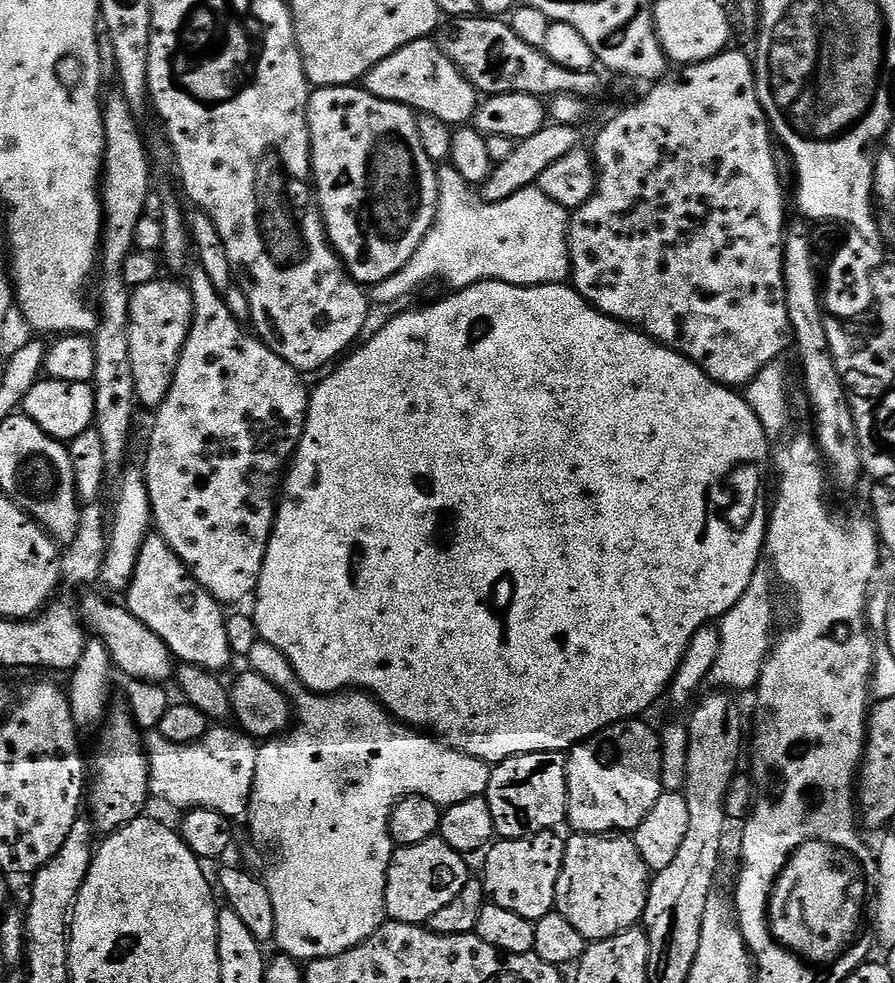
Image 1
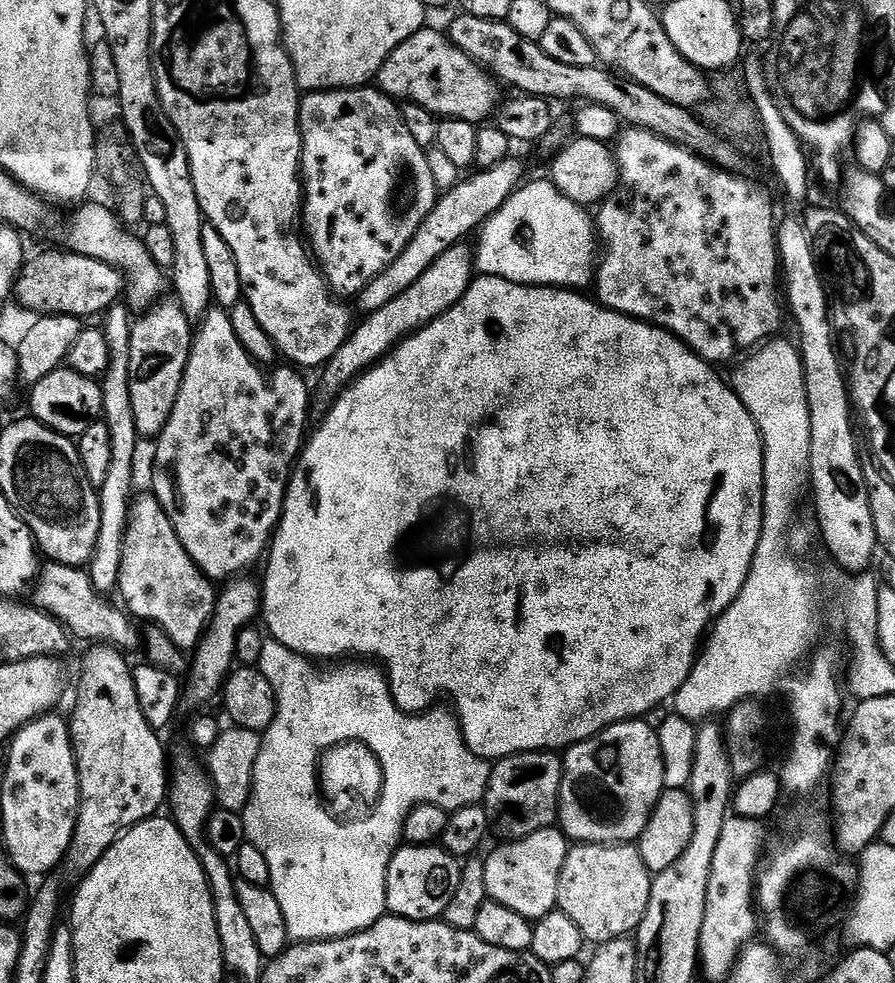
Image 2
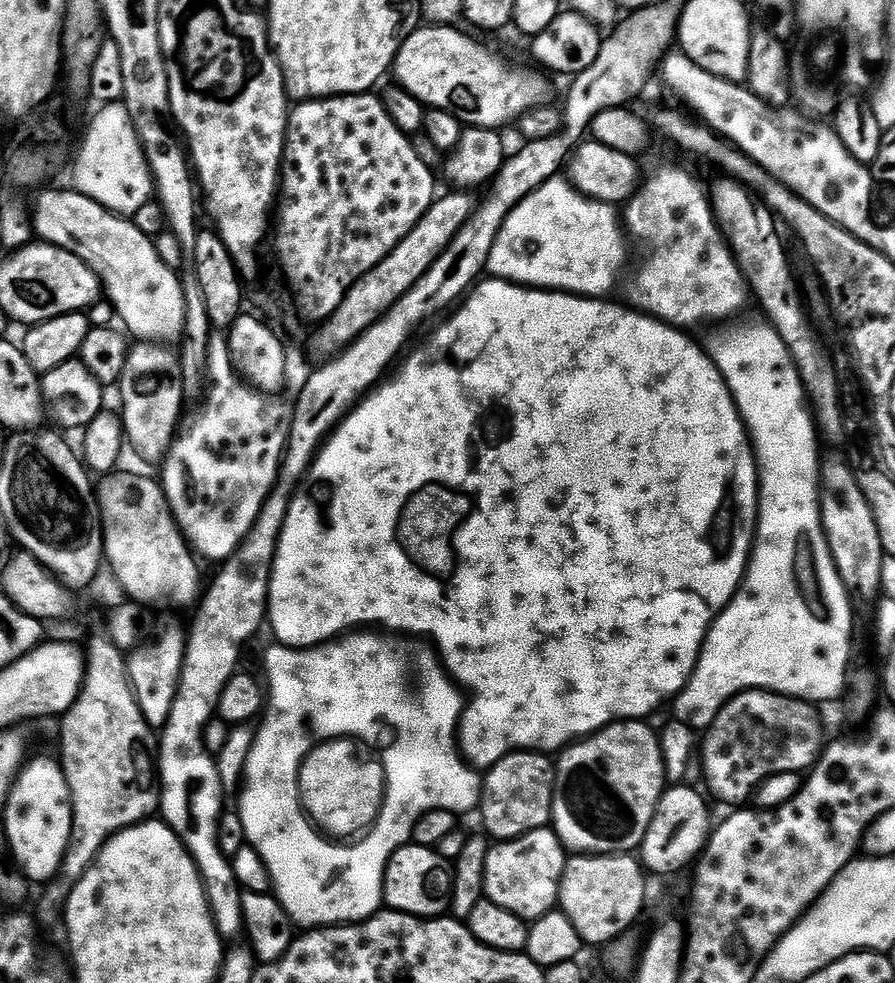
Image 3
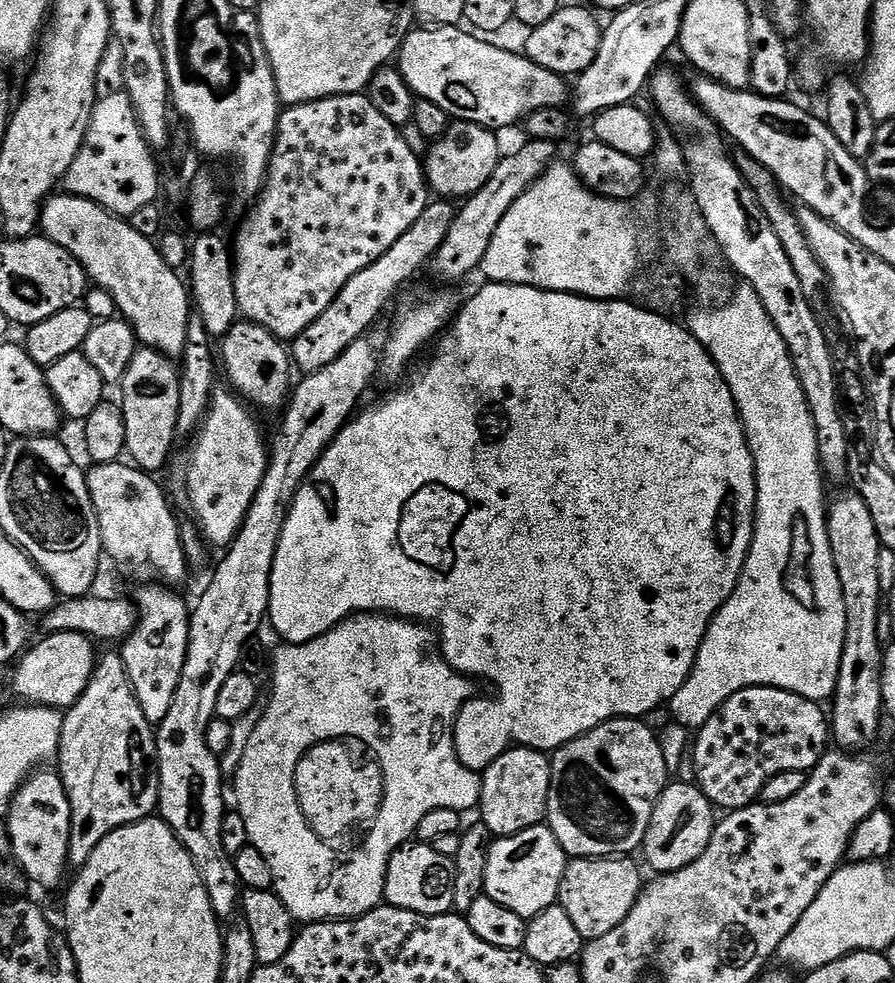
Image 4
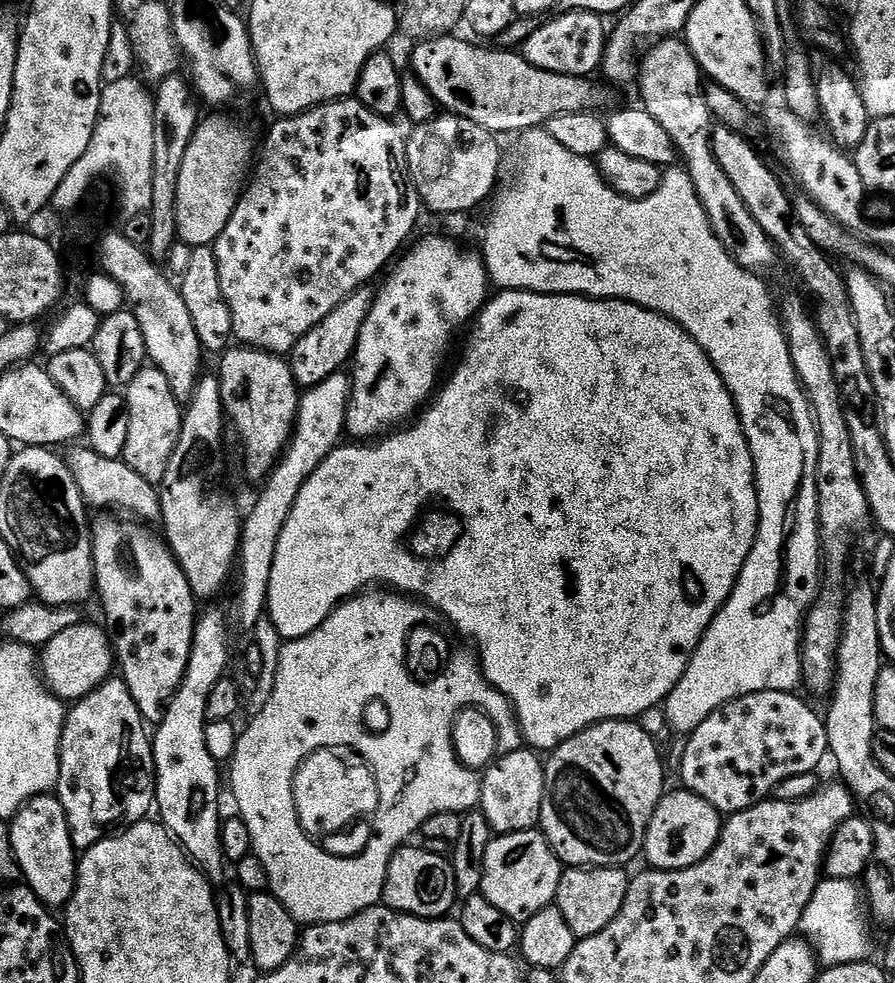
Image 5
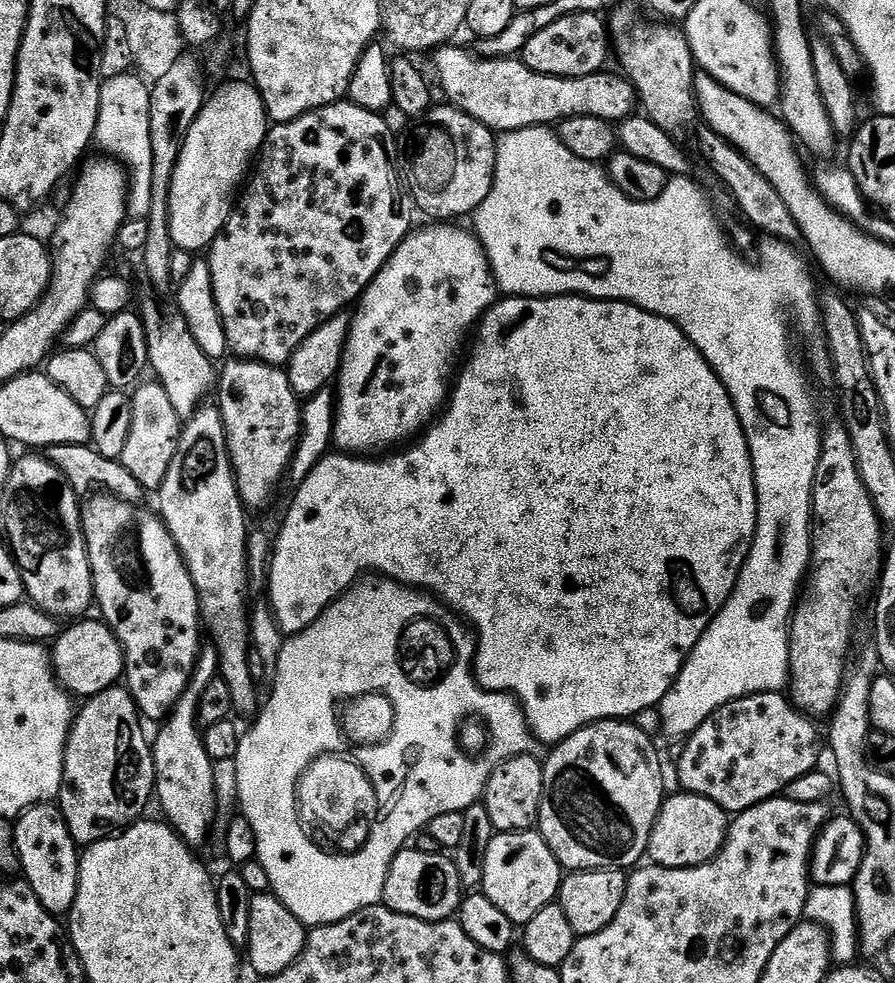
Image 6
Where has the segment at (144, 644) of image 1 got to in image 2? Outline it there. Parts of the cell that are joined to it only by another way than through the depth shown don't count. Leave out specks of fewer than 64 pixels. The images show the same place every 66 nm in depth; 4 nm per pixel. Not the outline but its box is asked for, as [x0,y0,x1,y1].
[35,562,137,650]

